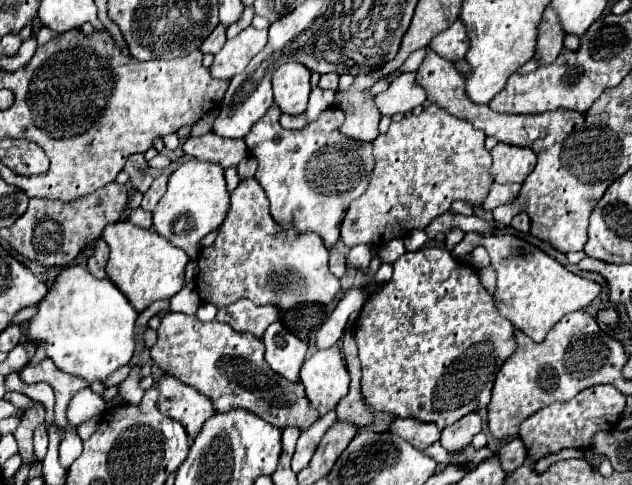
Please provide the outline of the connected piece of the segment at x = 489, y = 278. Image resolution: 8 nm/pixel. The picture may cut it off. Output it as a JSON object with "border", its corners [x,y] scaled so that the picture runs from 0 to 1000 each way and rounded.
{"border":[[[774,546],[774,551],[758,555],[755,563],[758,563],[758,575],[761,575],[761,584],[767,588],[771,604],[774,604],[774,608],[783,608],[783,600],[786,600],[786,584],[783,584],[783,555]]]}

